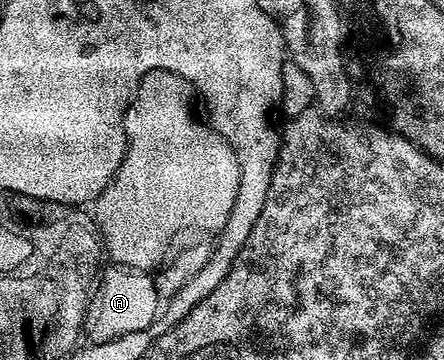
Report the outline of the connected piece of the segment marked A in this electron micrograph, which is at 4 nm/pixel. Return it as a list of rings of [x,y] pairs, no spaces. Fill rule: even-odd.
[[[109,266],[102,271],[85,315],[84,335],[90,343],[111,343],[124,334],[148,331],[151,328],[153,320],[156,321],[158,317],[161,298],[156,281],[148,276],[144,271],[120,266]]]

